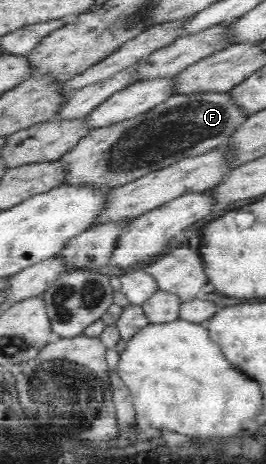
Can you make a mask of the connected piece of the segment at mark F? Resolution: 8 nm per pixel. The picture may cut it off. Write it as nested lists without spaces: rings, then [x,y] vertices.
[[[194,90],[156,105],[144,113],[97,127],[86,139],[62,158],[70,162],[66,182],[104,182],[112,186],[172,165],[183,157],[204,153],[214,146],[229,143],[240,125],[250,117],[246,106],[238,104],[229,90]]]

